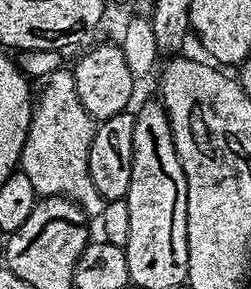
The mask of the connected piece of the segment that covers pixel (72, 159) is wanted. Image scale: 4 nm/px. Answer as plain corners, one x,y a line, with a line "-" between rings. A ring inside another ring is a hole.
61,68
49,75
41,94
35,101
26,144
18,166
20,172
29,177
30,184
41,197
59,197
64,195
79,202
85,214
98,218
105,210
104,199
90,179
89,152
93,136
96,134
96,121
83,108
73,73

